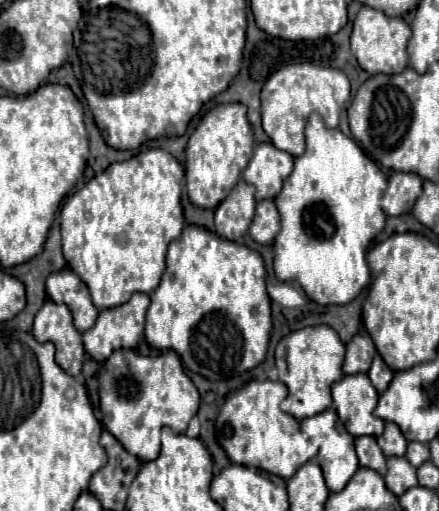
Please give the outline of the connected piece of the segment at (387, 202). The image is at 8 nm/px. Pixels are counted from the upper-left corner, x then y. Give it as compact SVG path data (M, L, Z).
M394 172L388 180L388 188L382 196L382 210L388 216L410 212L414 200L422 192L422 178L412 172Z

